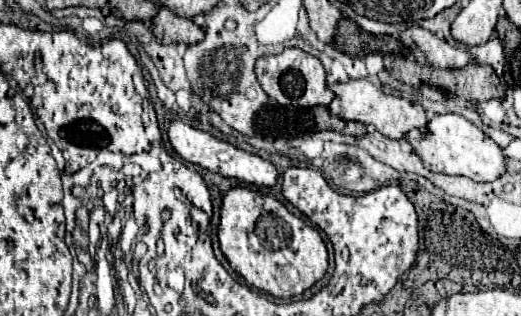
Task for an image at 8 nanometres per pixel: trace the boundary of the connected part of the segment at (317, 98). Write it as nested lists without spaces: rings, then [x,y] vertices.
[[[287,48],[277,56],[261,56],[255,62],[255,74],[259,78],[259,84],[263,86],[265,94],[269,98],[273,98],[275,102],[279,102],[281,106],[303,106],[303,108],[311,108],[311,106],[329,106],[329,102],[335,98],[335,94],[327,88],[325,84],[325,70],[323,64],[299,50],[299,48]]]

